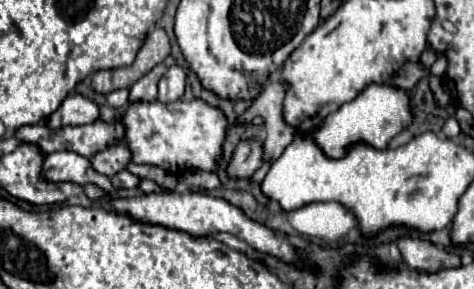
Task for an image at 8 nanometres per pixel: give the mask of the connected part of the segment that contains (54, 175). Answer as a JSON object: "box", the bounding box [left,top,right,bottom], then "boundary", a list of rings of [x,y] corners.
{"box":[42,151,114,193],"boundary":[[[58,151],[54,155],[46,155],[42,165],[42,179],[52,183],[64,183],[64,181],[78,185],[94,183],[108,193],[114,191],[112,181],[106,175],[96,173],[90,167],[90,161],[74,151]]]}

